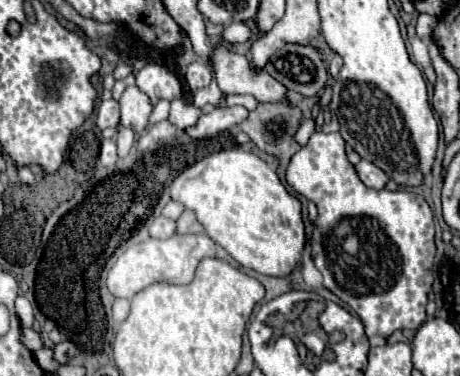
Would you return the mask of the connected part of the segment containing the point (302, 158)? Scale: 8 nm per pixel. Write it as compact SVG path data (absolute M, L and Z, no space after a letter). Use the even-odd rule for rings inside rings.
M315 131L309 137L309 143L303 145L289 161L287 171L285 171L285 179L289 183L291 189L295 189L299 195L303 195L305 199L313 201L317 205L317 219L315 219L315 229L311 235L311 259L315 263L315 267L319 269L319 273L323 275L323 287L329 289L333 295L337 295L343 303L347 303L361 319L361 323L365 325L365 333L371 335L381 335L381 337L389 337L393 331L397 329L419 329L425 323L425 305L427 305L427 293L433 287L433 257L435 257L435 223L433 223L433 211L427 205L427 201L417 195L417 193L409 193L409 191L377 191L377 189L369 189L363 185L363 181L359 179L355 165L349 163L347 153L345 153L345 139L341 137L341 133L323 133L323 131ZM357 225L363 225L365 229L365 237L361 239L357 235Z

